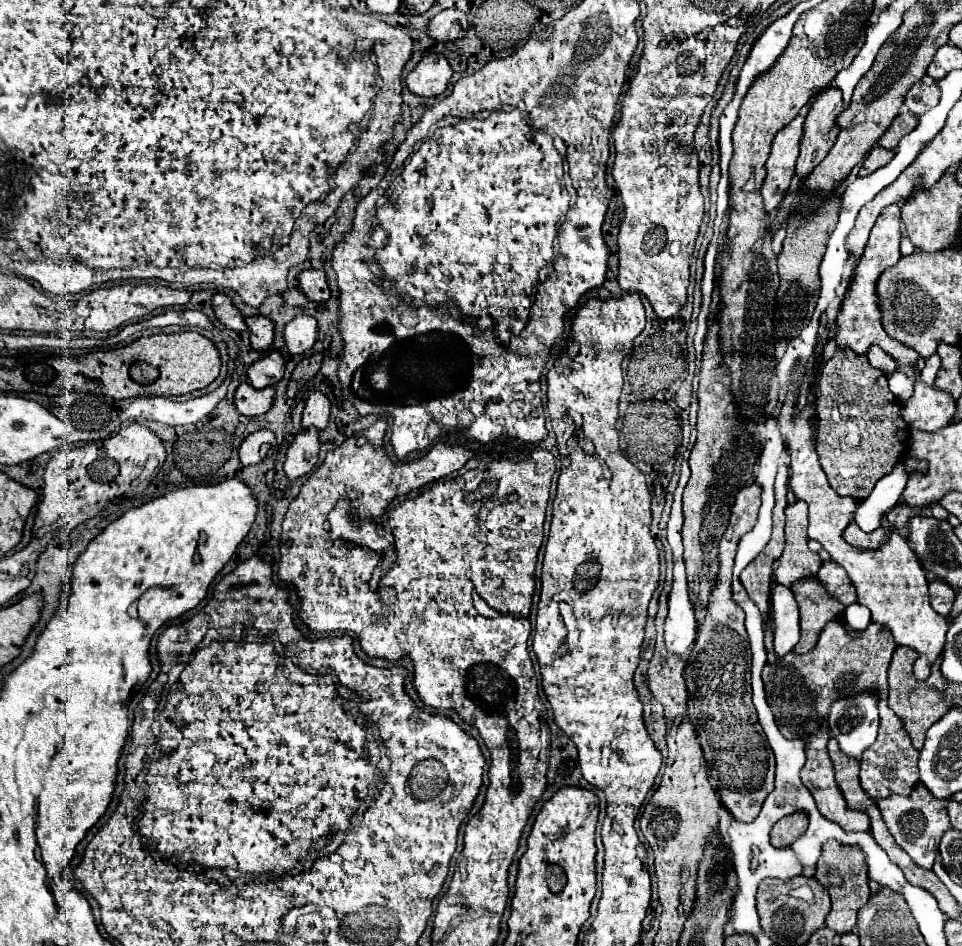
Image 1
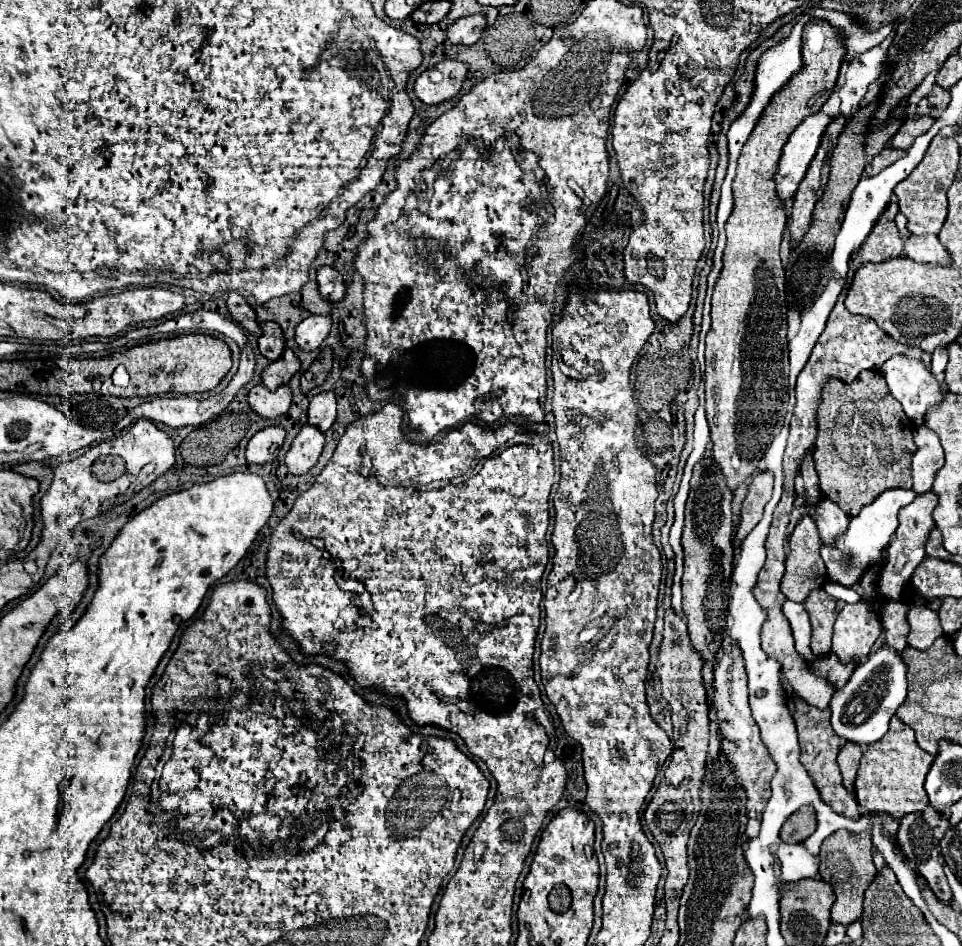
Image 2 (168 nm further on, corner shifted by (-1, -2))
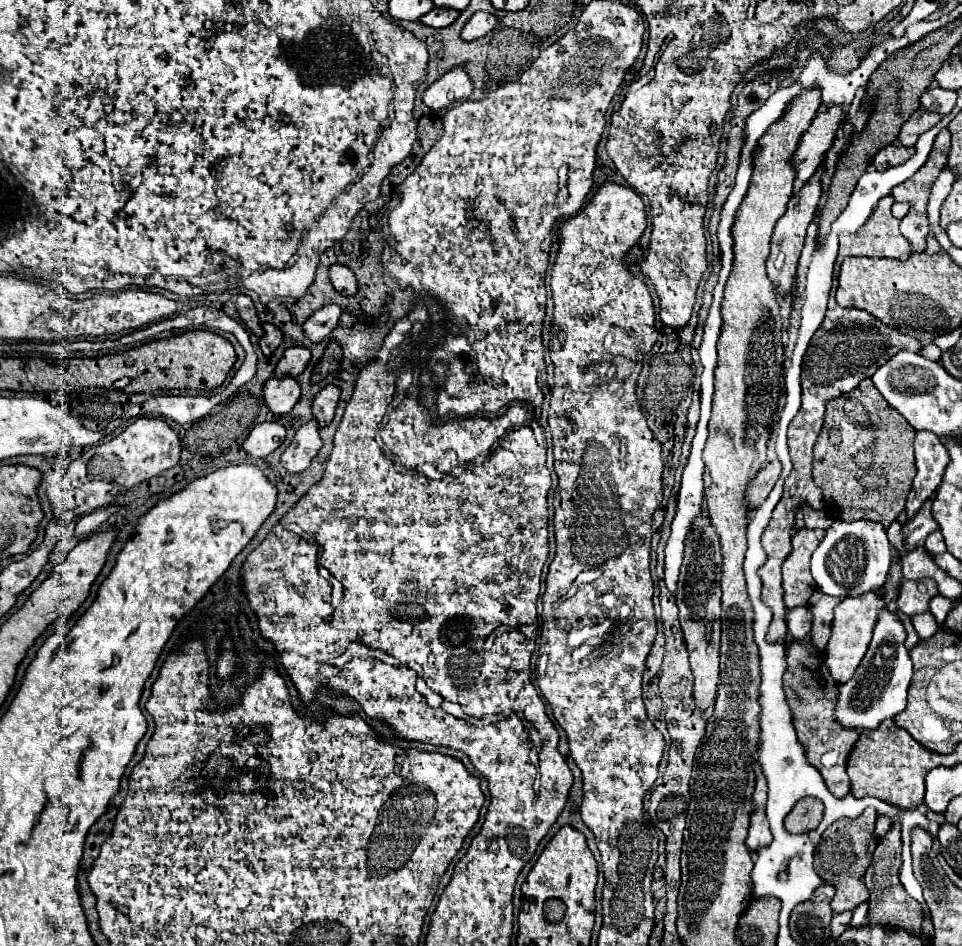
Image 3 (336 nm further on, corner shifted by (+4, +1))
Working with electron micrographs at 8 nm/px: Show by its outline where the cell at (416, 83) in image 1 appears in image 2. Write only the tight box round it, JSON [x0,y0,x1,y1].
[414,60,466,104]

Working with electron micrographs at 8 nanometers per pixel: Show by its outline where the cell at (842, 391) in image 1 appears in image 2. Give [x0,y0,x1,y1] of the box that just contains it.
[814,370,914,516]

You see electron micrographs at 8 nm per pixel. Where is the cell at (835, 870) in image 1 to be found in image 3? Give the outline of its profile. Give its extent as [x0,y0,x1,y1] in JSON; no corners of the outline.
[815,807,877,913]

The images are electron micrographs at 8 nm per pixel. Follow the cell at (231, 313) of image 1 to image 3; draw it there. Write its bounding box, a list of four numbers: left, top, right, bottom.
[235,295,263,337]

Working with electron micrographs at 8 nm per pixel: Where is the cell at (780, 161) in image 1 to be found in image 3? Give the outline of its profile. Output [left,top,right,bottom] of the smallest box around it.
[791,105,843,181]

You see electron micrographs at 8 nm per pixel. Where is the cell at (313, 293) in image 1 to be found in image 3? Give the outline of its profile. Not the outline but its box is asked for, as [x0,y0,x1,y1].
[329,265,357,297]

